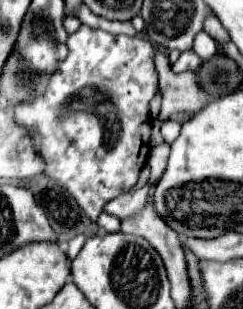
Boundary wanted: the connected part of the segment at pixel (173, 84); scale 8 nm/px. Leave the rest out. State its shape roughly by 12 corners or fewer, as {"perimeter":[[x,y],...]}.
{"perimeter":[[155,50],[163,110],[152,121],[150,146],[164,143],[161,124],[175,112],[197,112],[205,94],[193,72],[175,74],[167,56]]}

